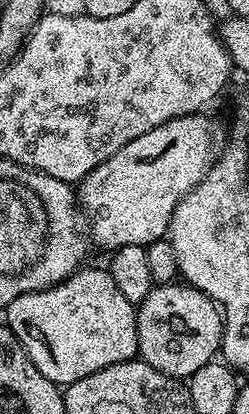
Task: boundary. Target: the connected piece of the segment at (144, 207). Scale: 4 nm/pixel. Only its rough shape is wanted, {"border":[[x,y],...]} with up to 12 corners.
{"border":[[204,112],[171,119],[76,186],[91,241],[169,232],[223,148]]}

